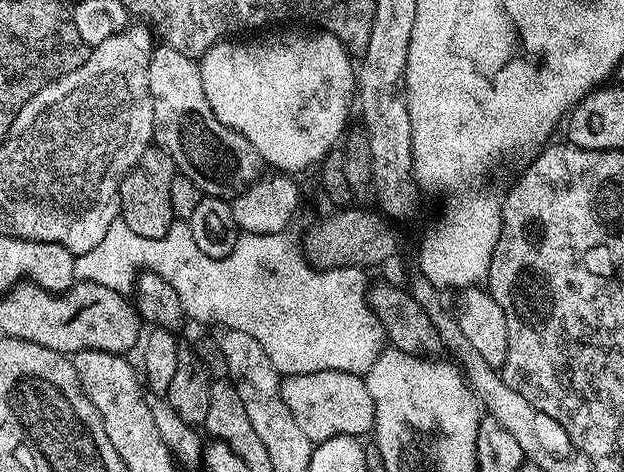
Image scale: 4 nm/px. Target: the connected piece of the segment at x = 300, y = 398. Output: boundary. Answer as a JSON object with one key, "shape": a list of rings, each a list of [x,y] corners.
{"shape":[[[312,371],[281,377],[279,384],[284,404],[299,424],[299,429],[313,444],[338,436],[360,438],[373,429],[375,403],[361,376],[346,371]]]}

